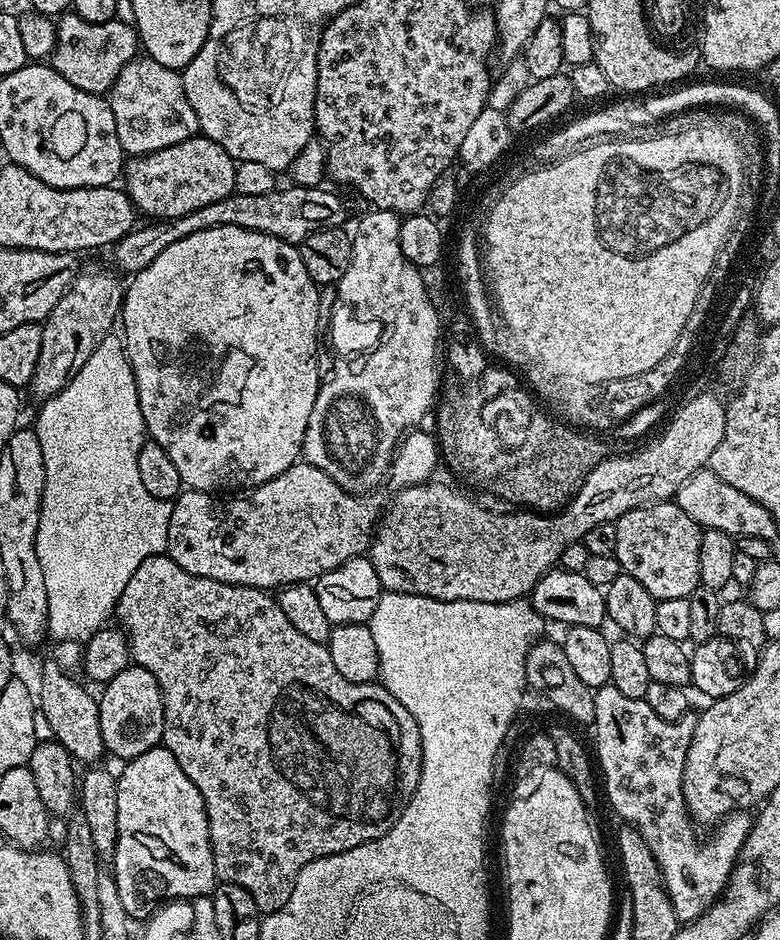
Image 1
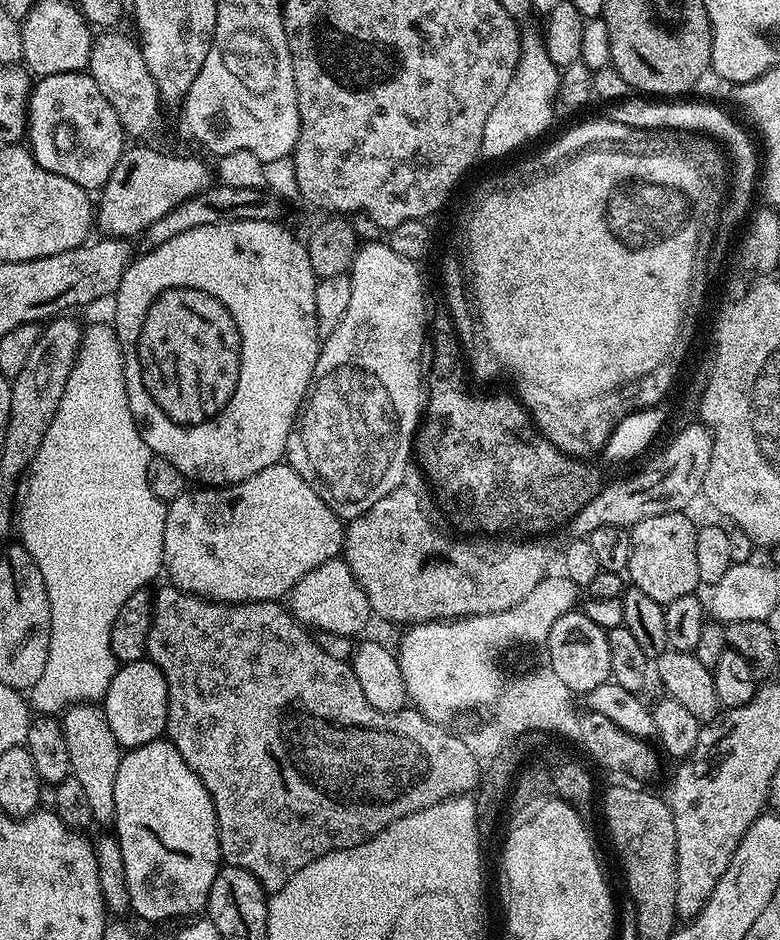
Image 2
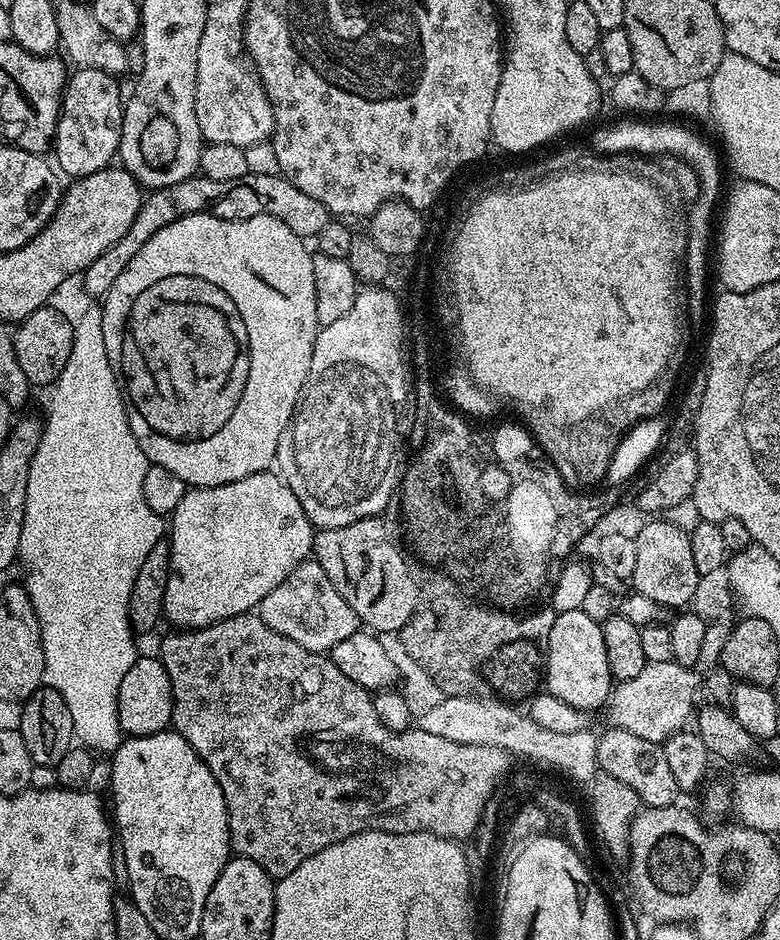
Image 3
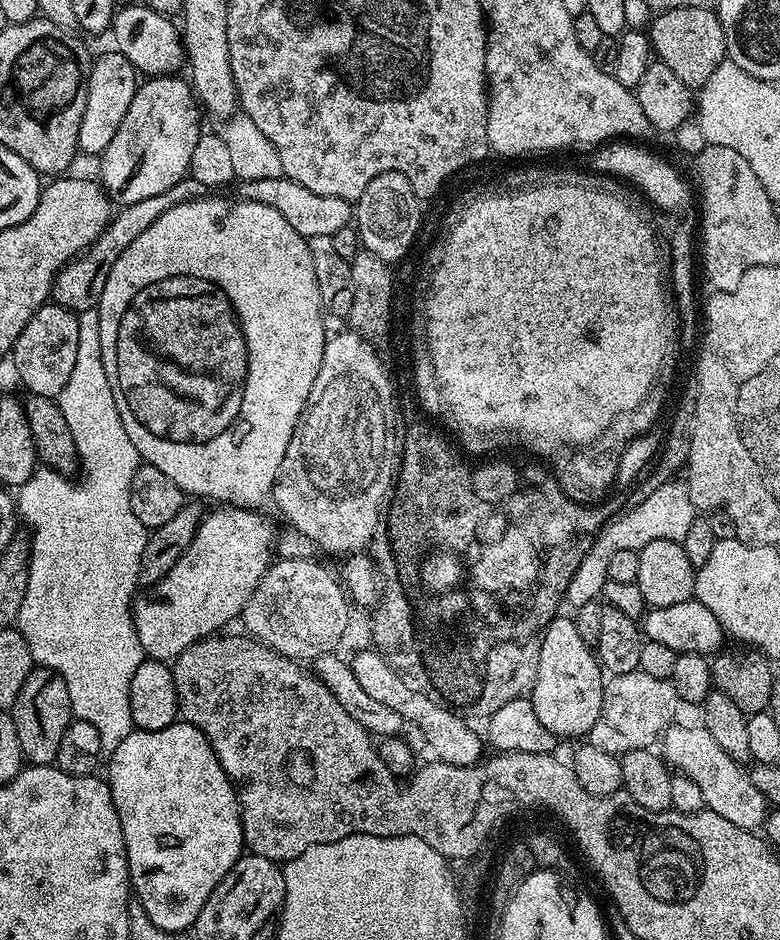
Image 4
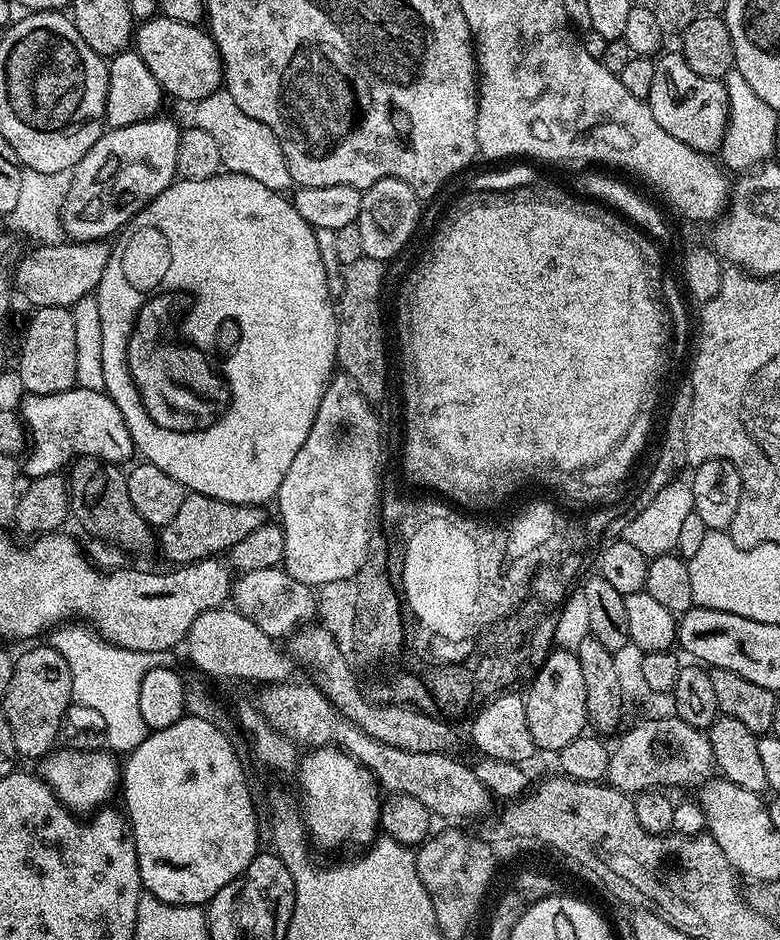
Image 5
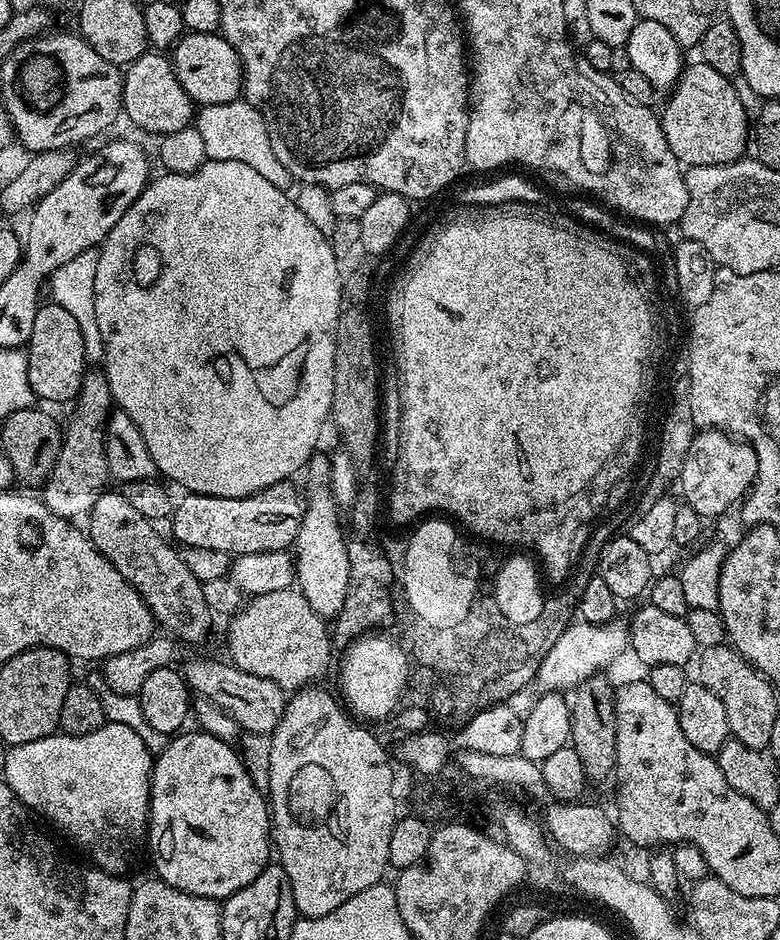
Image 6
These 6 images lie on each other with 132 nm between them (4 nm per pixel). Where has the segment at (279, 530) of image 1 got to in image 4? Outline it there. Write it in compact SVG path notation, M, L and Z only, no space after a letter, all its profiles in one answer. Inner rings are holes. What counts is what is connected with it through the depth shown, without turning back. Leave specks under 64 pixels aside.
M216 506L212 513L200 521L196 537L188 549L178 558L176 565L162 577L158 583L151 585L148 592L137 595L134 600L134 619L138 642L142 642L145 657L150 660L171 662L182 650L194 642L219 633L223 624L234 621L241 615L247 600L258 586L259 580L274 560L274 528L266 517L252 506Z

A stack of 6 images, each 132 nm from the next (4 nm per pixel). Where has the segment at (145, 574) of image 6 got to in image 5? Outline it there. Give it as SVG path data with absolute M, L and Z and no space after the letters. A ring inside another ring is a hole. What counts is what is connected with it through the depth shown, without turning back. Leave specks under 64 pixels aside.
M77 456L71 464L66 472L70 516L89 532L89 537L115 544L125 553L140 552L151 540L153 543L153 529L130 502L128 477L121 465L107 464L93 456Z

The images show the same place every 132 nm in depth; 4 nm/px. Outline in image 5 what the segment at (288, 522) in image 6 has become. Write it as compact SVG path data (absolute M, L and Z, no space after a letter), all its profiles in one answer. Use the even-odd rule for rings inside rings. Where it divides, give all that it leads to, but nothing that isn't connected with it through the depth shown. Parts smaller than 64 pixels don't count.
M188 492L184 497L182 507L178 509L178 514L174 514L174 518L170 518L170 522L166 522L166 526L159 529L160 552L172 566L196 564L199 560L227 553L228 549L233 548L238 542L242 542L242 538L250 538L250 534L254 534L254 530L261 528L266 522L264 511L265 509L258 504L231 504L230 502L222 502L218 498L210 498L206 494Z

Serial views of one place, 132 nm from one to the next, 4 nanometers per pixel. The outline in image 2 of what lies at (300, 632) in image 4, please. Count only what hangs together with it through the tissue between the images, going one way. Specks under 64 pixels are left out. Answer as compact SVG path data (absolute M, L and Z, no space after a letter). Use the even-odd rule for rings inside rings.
M340 558L327 560L300 579L289 595L288 606L301 625L349 638L362 631L372 618L368 595L354 578L348 564Z

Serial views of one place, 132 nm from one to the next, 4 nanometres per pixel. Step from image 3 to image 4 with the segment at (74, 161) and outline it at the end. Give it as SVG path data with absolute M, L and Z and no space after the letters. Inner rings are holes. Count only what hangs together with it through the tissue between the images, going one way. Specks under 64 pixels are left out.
M115 50L104 52L91 61L88 69L88 89L86 90L86 110L82 110L82 122L78 126L78 149L92 158L110 146L114 134L120 129L122 118L126 118L126 110L130 110L130 102L134 102L134 94L138 87L136 68L123 54Z

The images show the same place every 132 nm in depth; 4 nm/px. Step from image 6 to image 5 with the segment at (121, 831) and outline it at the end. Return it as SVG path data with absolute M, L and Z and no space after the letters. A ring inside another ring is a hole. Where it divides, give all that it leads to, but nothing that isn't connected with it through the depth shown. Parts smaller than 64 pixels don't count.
M61 747L39 761L38 775L46 781L50 790L74 814L92 814L107 805L112 795L117 795L122 780L122 768L111 751L79 752ZM108 800L108 801L107 801ZM100 804L100 805L99 805Z

